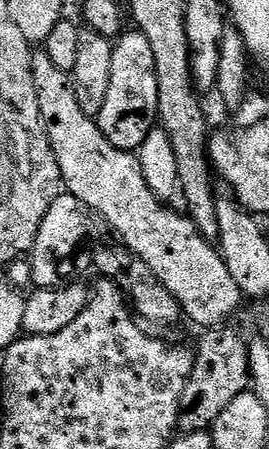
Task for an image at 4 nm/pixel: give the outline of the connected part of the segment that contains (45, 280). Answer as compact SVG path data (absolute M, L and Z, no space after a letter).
M63 193L55 197L51 209L47 209L47 217L43 217L43 225L39 225L39 233L35 237L35 245L28 256L29 275L33 278L32 286L64 287L78 278L80 271L90 270L91 259L87 254L86 212L80 201L73 195Z

